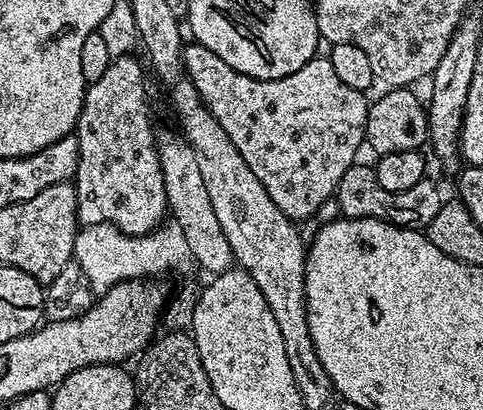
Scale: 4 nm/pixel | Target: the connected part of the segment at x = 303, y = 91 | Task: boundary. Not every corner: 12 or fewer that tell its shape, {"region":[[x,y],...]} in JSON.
{"region":[[317,55],[262,81],[183,63],[249,171],[303,223],[364,148],[369,101]]}

